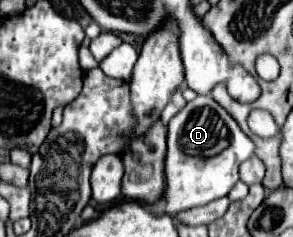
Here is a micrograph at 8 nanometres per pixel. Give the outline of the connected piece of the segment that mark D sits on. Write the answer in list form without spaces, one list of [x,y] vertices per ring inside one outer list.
[[[196,96],[168,122],[162,212],[172,216],[226,196],[238,182],[238,166],[250,156],[254,156],[254,142],[240,130],[236,120],[212,96]]]

